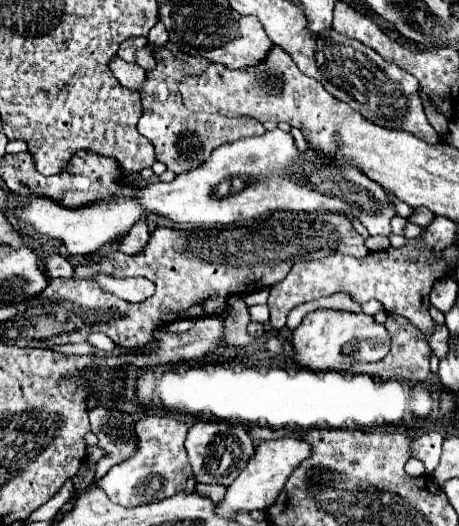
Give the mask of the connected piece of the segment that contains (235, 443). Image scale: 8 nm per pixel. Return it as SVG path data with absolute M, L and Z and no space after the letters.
M197 422L185 440L185 448L189 452L189 462L197 482L205 484L223 484L229 486L241 470L249 464L253 456L253 440L247 436L245 426L237 426L237 422Z

